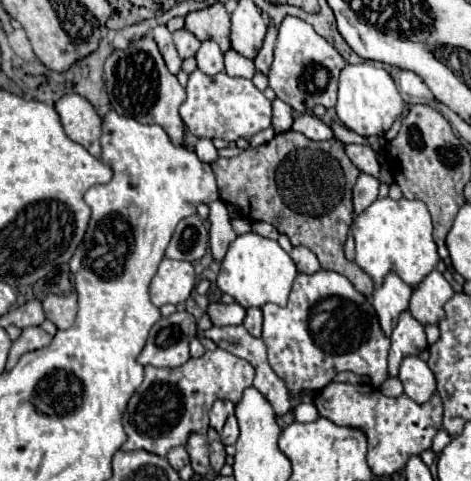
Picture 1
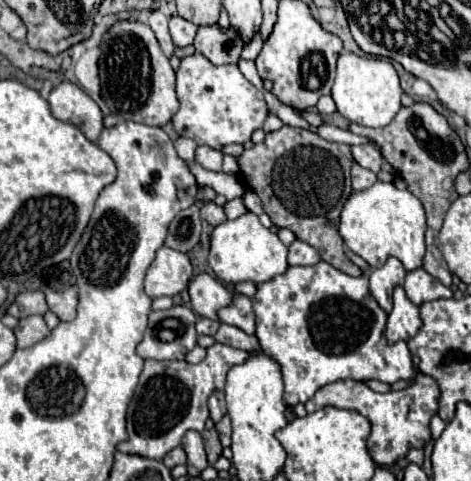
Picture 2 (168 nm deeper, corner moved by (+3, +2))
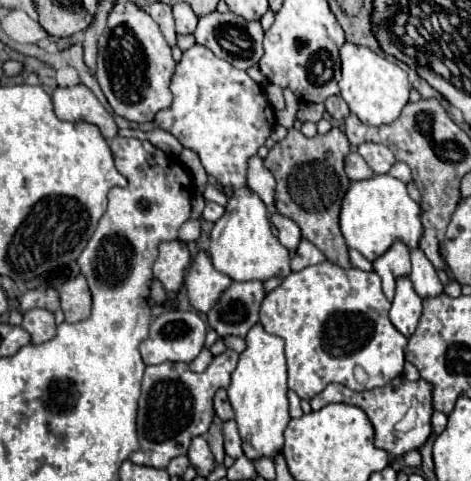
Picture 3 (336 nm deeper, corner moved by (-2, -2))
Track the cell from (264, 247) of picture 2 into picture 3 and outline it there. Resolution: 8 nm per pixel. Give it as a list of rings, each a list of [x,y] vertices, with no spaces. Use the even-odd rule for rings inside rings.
[[[195,43],[183,51],[181,61],[175,65],[169,89],[173,103],[155,115],[155,127],[171,133],[185,149],[195,151],[205,171],[219,181],[229,199],[223,217],[211,231],[209,253],[213,267],[233,281],[287,277],[291,273],[289,251],[271,233],[265,203],[247,187],[247,159],[257,155],[257,149],[275,127],[273,109],[263,87],[245,71],[231,67],[231,63],[219,59],[211,49]]]

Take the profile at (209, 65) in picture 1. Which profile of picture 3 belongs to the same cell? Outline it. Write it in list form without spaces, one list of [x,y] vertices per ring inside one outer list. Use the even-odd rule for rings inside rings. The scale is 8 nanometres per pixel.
[[[211,11],[203,17],[199,17],[199,25],[195,29],[195,39],[197,39],[197,43],[207,45],[217,57],[229,61],[237,69],[249,69],[249,67],[257,65],[257,61],[263,55],[261,23],[259,21],[247,21],[241,15],[235,15],[231,11],[227,11],[227,13]]]

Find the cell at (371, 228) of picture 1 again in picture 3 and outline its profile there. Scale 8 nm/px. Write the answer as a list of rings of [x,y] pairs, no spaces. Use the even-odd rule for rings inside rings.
[[[389,173],[373,175],[371,179],[351,181],[341,201],[339,227],[351,249],[357,249],[369,261],[375,261],[397,239],[401,239],[409,249],[415,249],[419,245],[419,237],[423,233],[419,213],[419,205],[409,197],[405,183],[391,177]]]

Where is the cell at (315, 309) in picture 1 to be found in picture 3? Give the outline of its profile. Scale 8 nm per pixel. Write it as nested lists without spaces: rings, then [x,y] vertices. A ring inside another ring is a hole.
[[[323,261],[285,277],[277,289],[267,293],[261,305],[261,325],[267,333],[285,339],[289,389],[309,401],[329,383],[363,391],[383,387],[401,375],[407,337],[389,321],[389,307],[375,271],[343,269]]]

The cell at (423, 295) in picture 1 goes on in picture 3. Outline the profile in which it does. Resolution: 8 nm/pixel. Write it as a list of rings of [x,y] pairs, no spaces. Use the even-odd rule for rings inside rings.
[[[417,247],[411,251],[411,273],[409,279],[413,281],[413,287],[419,297],[437,297],[443,293],[443,283],[437,277],[435,267],[431,267],[431,261],[423,255],[423,251]]]

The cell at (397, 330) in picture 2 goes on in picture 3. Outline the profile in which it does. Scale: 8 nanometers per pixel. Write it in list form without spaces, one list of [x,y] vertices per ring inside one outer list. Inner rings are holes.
[[[399,277],[393,305],[389,309],[389,319],[405,337],[409,337],[417,329],[419,317],[421,317],[421,297],[415,293],[409,277]]]

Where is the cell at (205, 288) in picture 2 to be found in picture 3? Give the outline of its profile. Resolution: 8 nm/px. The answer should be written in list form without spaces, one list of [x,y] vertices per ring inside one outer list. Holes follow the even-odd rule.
[[[199,251],[185,271],[187,297],[191,305],[201,313],[207,313],[229,285],[231,279],[213,267],[205,251]]]

